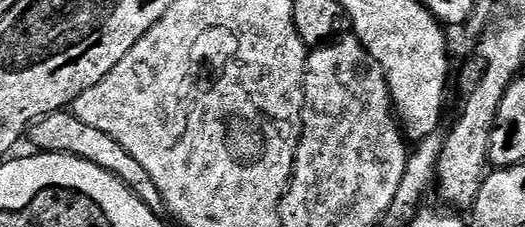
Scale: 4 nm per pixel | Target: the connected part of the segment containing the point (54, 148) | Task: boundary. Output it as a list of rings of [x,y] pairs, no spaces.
[[[71,110],[58,111],[37,120],[29,127],[26,137],[36,146],[33,148],[41,152],[58,155],[70,154],[79,159],[97,163],[98,166],[111,172],[112,175],[117,175],[128,184],[146,206],[153,209],[164,207],[164,198],[160,196],[150,173],[146,173],[146,169],[142,169],[140,162],[135,157],[130,157],[128,150],[122,145],[118,145],[118,141],[114,141],[114,137],[102,133],[102,129],[94,129],[94,125],[86,125],[86,121],[79,119]]]

